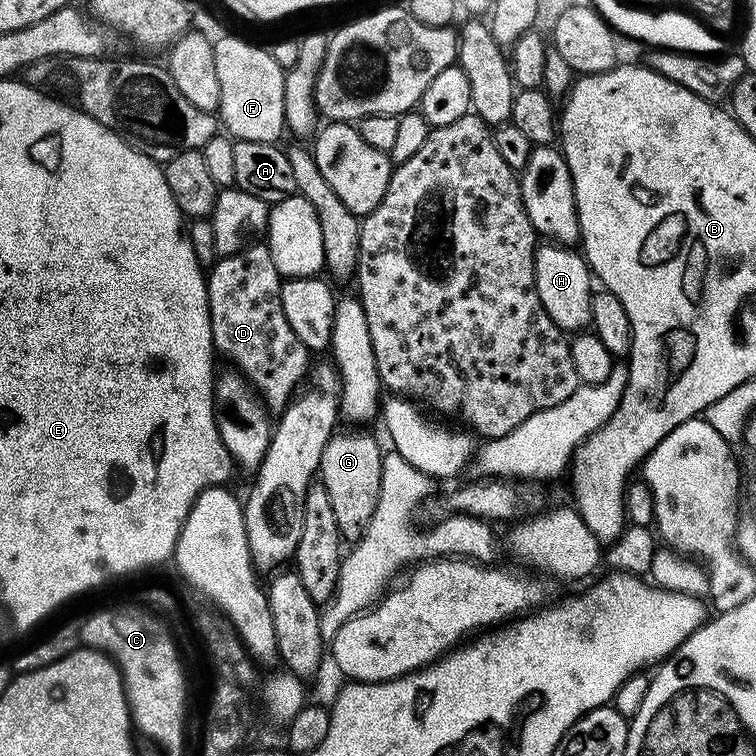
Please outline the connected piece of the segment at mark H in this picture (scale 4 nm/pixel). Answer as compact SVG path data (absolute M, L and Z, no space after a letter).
M555 242L541 243L536 249L536 289L546 314L550 314L550 318L565 333L576 334L591 325L594 277L579 251Z

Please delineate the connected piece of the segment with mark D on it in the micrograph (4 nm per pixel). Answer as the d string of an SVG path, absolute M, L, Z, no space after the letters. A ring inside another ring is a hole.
M252 242L233 256L219 257L216 263L211 265L206 279L213 349L219 355L221 352L232 363L229 365L255 388L257 396L264 401L264 407L269 413L283 412L289 400L297 395L310 371L310 349L298 342L298 334L294 334L290 322L286 322L286 314L282 314L282 277L278 274L278 266L274 266L274 258L270 258L267 243Z

